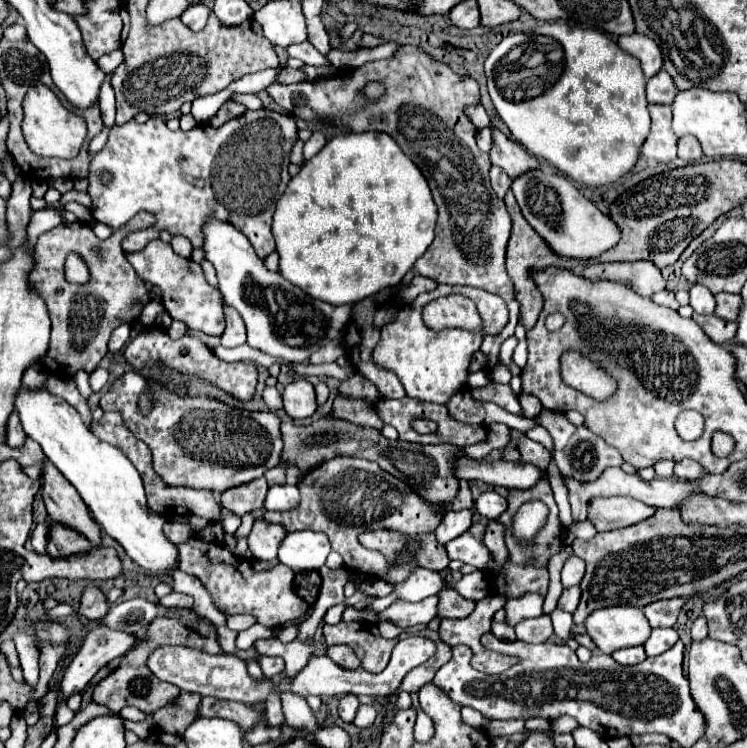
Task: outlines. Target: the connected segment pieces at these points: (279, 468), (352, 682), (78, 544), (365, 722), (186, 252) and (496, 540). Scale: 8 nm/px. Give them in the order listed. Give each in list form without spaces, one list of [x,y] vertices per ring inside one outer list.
[[[280,463],[280,465],[276,465],[274,469],[270,469],[270,471],[264,475],[269,487],[286,482],[286,469],[288,469],[288,465],[286,465],[286,463]]]
[[[312,657],[310,663],[294,677],[294,681],[288,681],[284,677],[278,691],[294,691],[302,697],[306,697],[306,695],[332,697],[332,695],[346,695],[346,693],[364,695],[364,697],[388,697],[388,695],[392,695],[394,691],[400,689],[402,679],[404,679],[404,675],[386,675],[386,669],[381,673],[368,673],[362,667],[354,669],[354,671],[348,671],[348,669],[342,669],[340,665],[336,665],[328,657]]]
[[[48,519],[48,527],[50,527],[50,539],[48,539],[46,551],[52,557],[64,557],[64,555],[86,551],[92,547],[92,543],[82,533],[74,531],[72,527],[66,527],[52,519]]]
[[[360,705],[358,707],[358,713],[356,713],[356,719],[354,719],[354,725],[358,727],[358,729],[366,729],[366,727],[372,727],[374,725],[374,721],[376,721],[376,717],[378,717],[378,711],[376,711],[376,707],[374,705]]]
[[[172,237],[172,249],[178,253],[178,255],[182,255],[182,257],[190,257],[192,255],[192,245],[190,245],[190,241],[186,241],[186,237]]]
[[[490,521],[484,533],[484,545],[490,549],[494,563],[496,563],[496,570],[501,569],[508,557],[508,550],[502,537],[502,529],[498,529],[498,521]]]

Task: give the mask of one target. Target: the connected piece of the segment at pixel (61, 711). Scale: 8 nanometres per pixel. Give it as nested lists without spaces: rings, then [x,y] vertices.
[[[62,701],[62,705],[60,705],[58,711],[56,711],[56,727],[62,727],[62,725],[70,723],[72,717],[74,717],[74,711],[70,711],[70,709],[66,707],[66,703]]]

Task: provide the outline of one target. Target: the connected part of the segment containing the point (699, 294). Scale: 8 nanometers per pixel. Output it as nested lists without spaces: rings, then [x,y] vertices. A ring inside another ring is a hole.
[[[696,283],[690,287],[690,305],[696,313],[704,313],[704,315],[710,315],[714,313],[714,295],[710,293],[710,289],[706,289],[704,285]]]

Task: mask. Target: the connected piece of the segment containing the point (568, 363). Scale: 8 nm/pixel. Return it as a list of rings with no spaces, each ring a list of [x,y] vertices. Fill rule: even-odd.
[[[570,351],[562,357],[562,379],[566,385],[594,399],[606,399],[616,389],[614,379],[606,377],[602,369],[598,369],[594,363],[590,363],[576,351]]]

